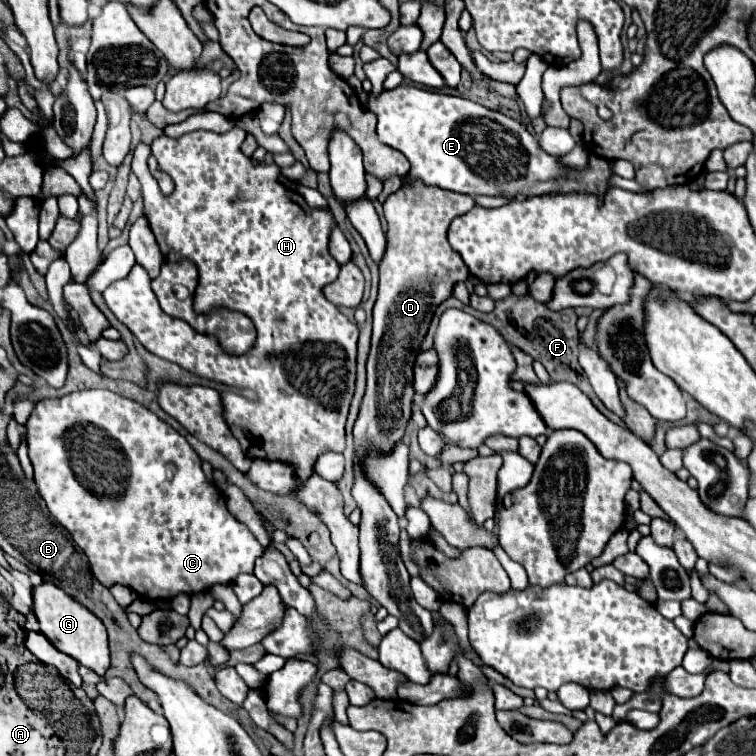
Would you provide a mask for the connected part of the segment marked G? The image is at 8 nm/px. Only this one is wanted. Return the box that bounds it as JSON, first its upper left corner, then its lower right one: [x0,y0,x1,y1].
[34,582,110,676]

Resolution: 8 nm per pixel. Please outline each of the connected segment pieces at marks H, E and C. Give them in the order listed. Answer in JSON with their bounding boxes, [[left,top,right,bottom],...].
[[104,126,358,480],[368,84,612,198],[26,390,264,600]]

